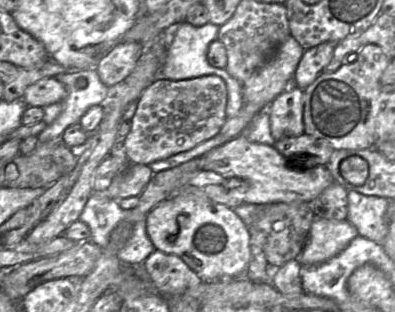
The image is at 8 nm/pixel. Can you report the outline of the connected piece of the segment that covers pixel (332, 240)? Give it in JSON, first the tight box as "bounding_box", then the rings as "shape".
{"bounding_box":[297,217,359,265],"shape":[[[315,217],[304,247],[297,257],[301,265],[318,265],[338,255],[359,235],[348,220]]]}

